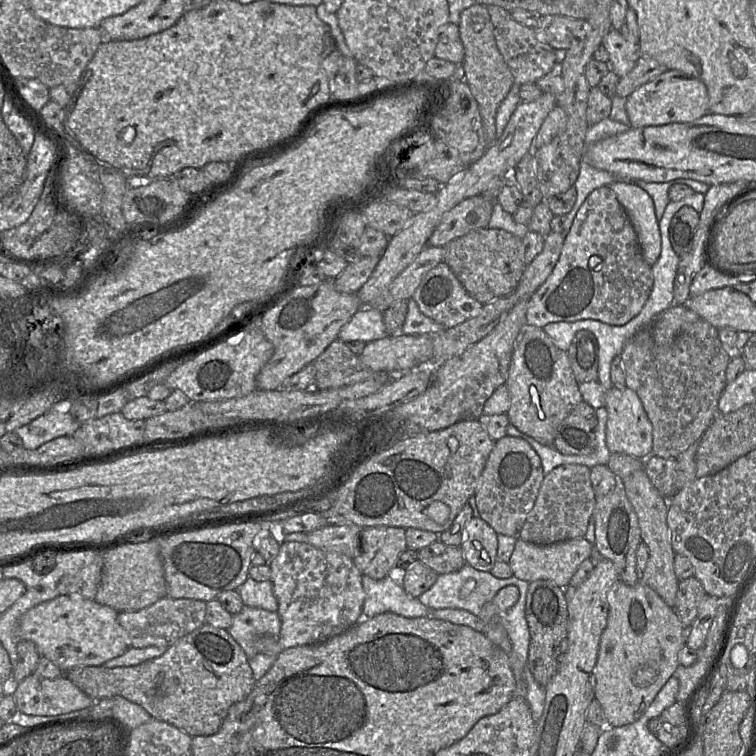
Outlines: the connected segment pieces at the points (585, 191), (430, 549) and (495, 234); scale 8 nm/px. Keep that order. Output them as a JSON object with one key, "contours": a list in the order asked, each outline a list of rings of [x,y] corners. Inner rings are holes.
{"contours":[[[[581,160],[579,176],[574,184],[577,191],[576,202],[571,211],[565,215],[565,226],[560,233],[564,238],[566,238],[571,229],[576,214],[587,196],[596,188],[610,186],[614,180],[615,177],[611,173],[597,169]]],[[[440,540],[420,549],[418,560],[438,575],[456,572],[466,564],[461,546],[448,546]]],[[[479,228],[451,241],[444,262],[450,267],[466,292],[482,304],[509,294],[524,269],[522,239],[496,228]]]]}

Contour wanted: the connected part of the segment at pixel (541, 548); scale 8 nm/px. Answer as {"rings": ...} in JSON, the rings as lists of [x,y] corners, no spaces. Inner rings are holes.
{"rings":[[[584,537],[550,545],[536,545],[518,538],[508,564],[513,575],[523,581],[530,583],[536,580],[546,580],[564,589],[569,586],[580,564],[590,558],[592,550],[593,545]]]}

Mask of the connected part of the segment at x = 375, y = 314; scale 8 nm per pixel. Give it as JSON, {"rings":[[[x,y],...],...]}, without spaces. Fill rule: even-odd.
{"rings":[[[362,307],[339,331],[338,338],[345,342],[368,343],[388,335],[383,311],[374,307]]]}

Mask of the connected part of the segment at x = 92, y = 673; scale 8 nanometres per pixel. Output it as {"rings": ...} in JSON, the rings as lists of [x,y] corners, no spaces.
{"rings":[[[205,623],[192,633],[179,639],[165,653],[136,666],[105,668],[103,666],[75,667],[64,675],[94,701],[122,696],[144,708],[153,719],[166,722],[191,737],[216,734],[228,714],[229,708],[244,700],[256,680],[245,652],[225,629]]]}

